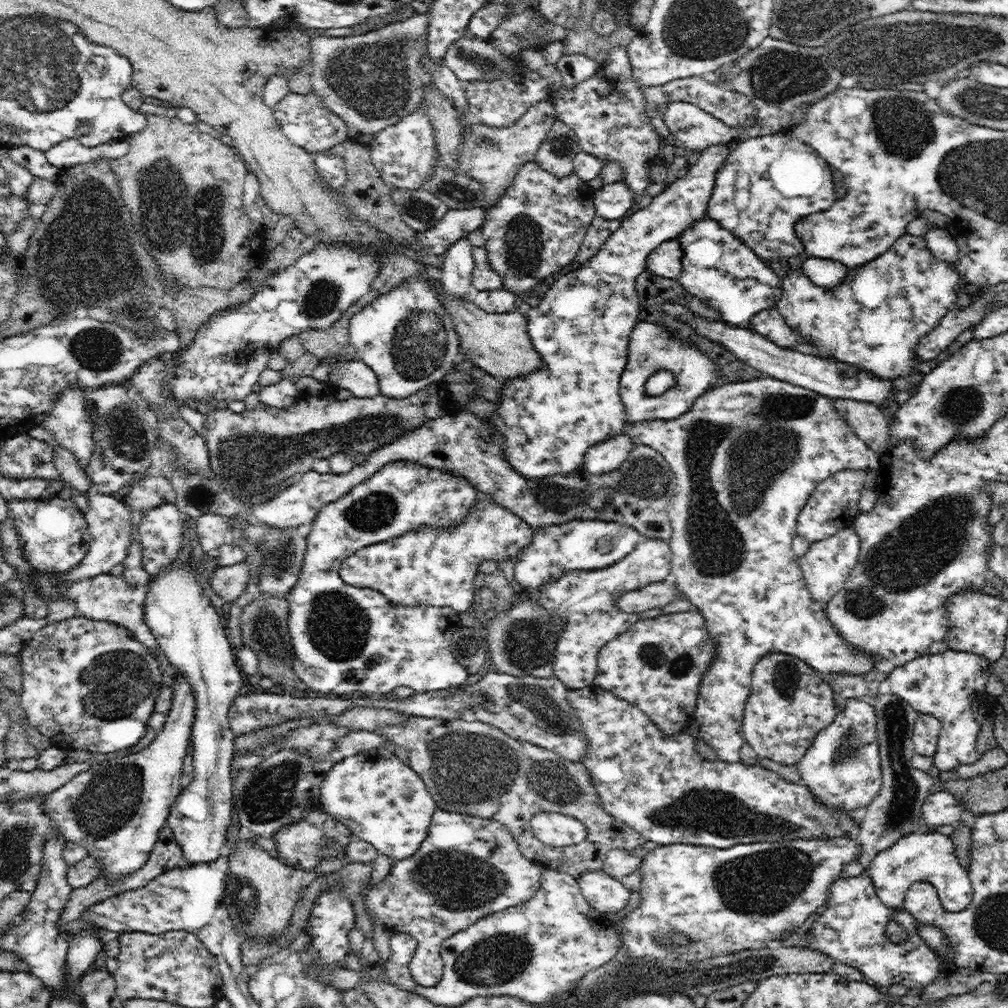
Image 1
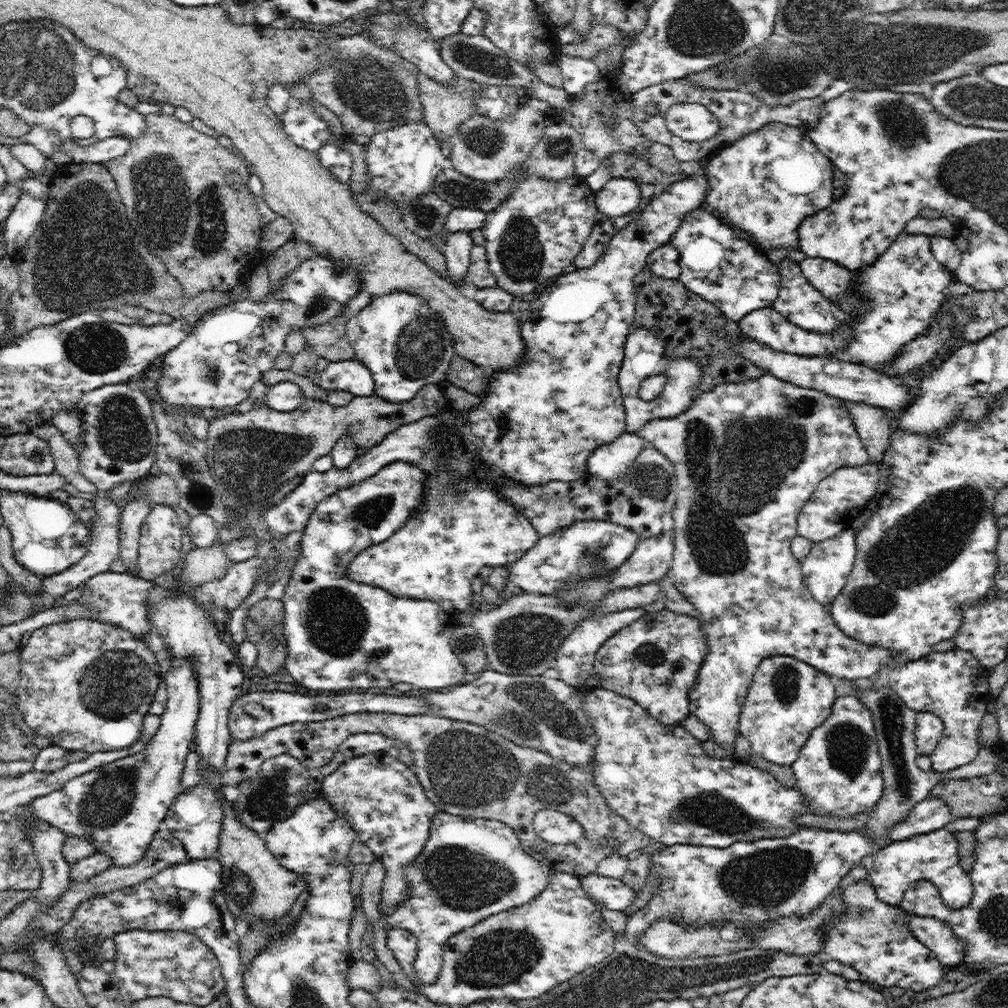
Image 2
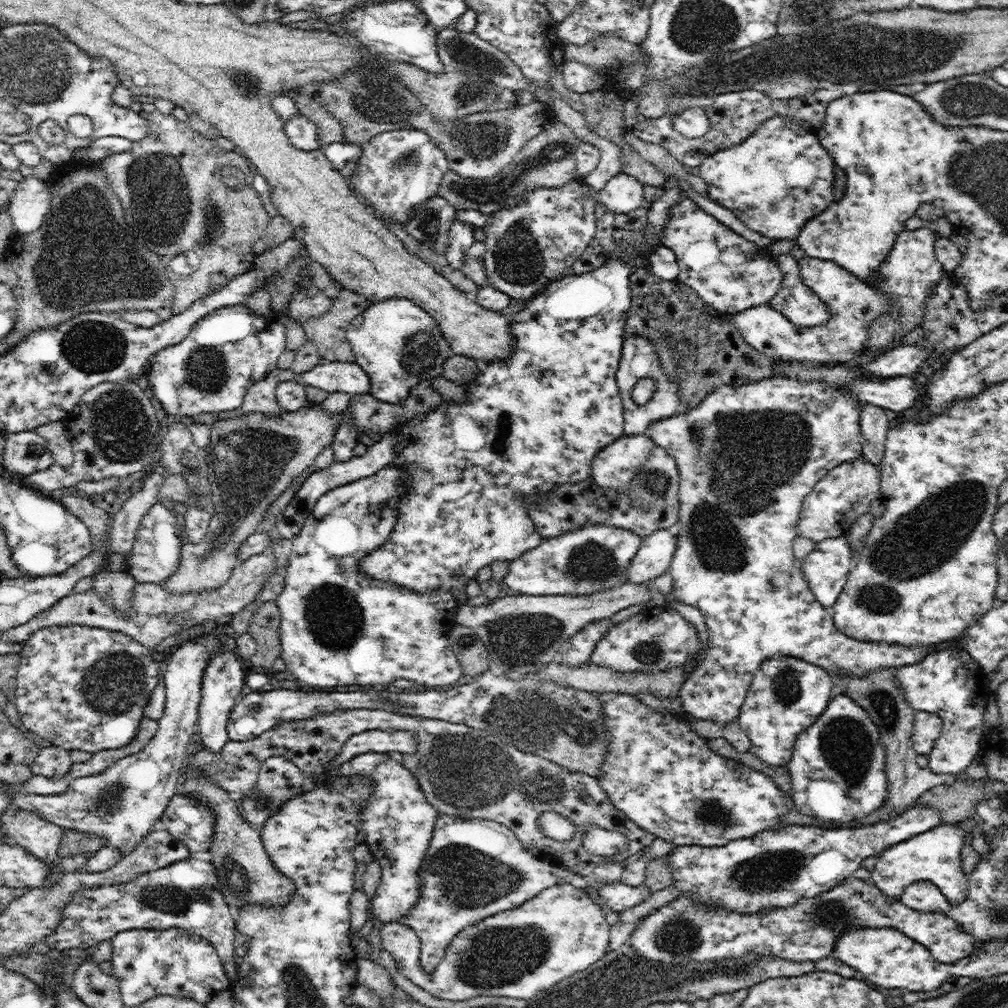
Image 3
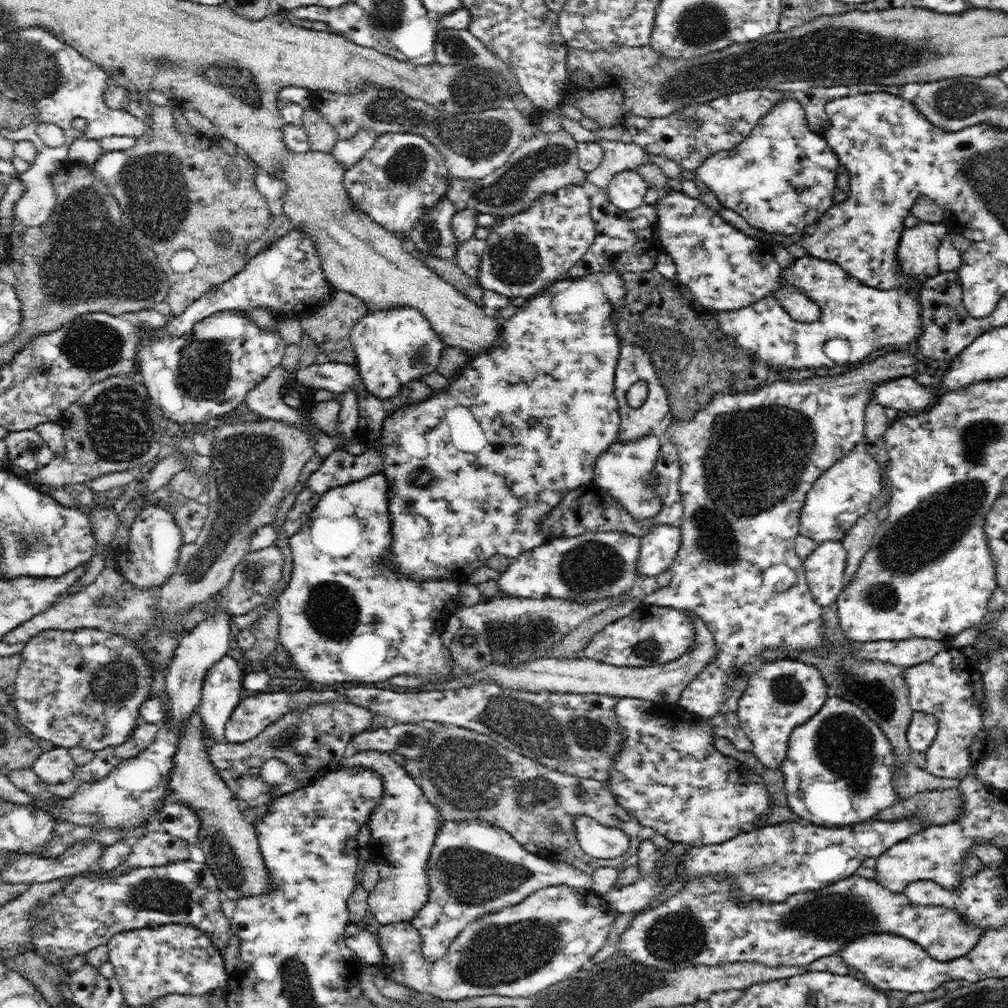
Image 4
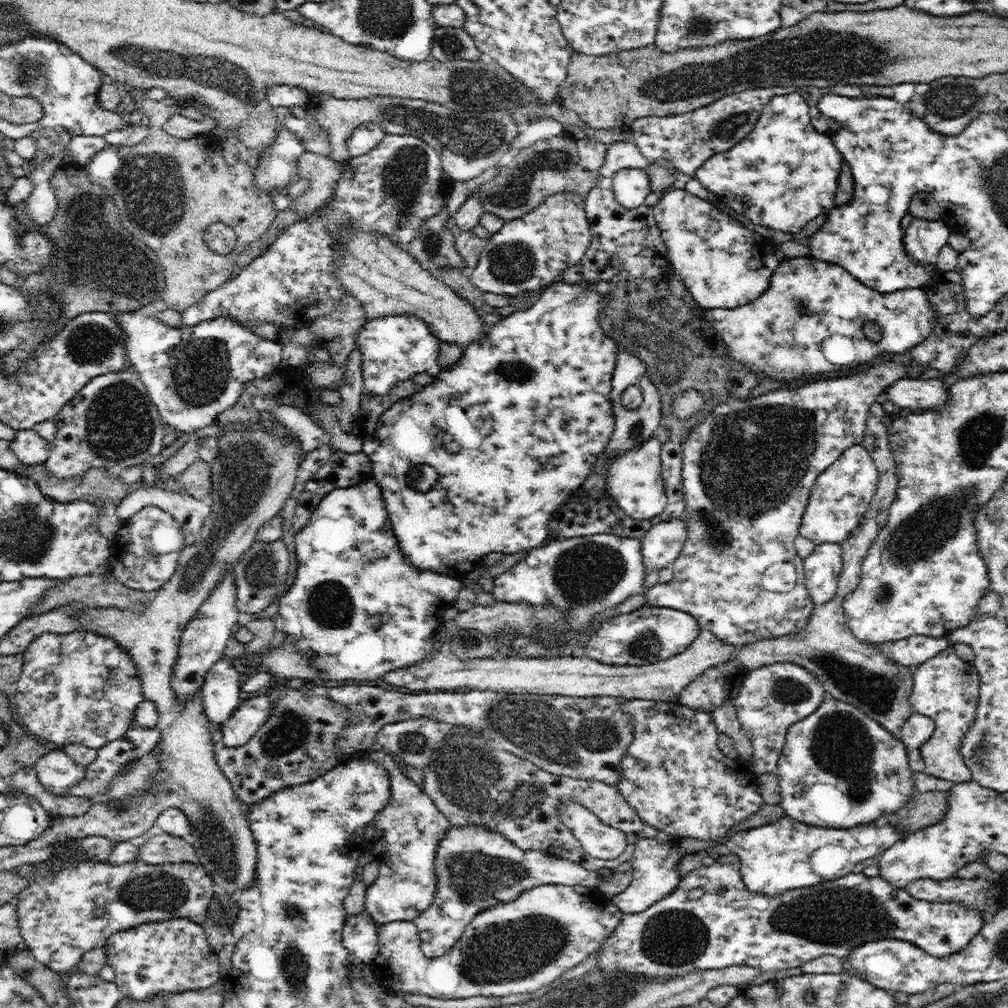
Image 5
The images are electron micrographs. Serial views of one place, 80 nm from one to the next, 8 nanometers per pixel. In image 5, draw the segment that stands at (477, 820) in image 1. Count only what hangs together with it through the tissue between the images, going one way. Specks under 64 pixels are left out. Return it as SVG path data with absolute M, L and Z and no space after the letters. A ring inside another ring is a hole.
M480 825L450 827L439 842L435 854L436 896L432 904L413 923L419 930L421 950L428 958L440 958L464 934L474 916L492 903L516 899L530 888L544 884L598 886L599 871L588 870L581 864L541 850L522 850L504 835Z

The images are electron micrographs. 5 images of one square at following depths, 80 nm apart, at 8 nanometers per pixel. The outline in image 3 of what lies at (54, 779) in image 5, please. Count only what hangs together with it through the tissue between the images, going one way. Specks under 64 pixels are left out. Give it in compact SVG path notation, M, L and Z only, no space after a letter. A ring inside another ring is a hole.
M52 744L42 747L38 757L30 764L34 775L42 775L51 779L63 777L70 772L72 766L70 752Z

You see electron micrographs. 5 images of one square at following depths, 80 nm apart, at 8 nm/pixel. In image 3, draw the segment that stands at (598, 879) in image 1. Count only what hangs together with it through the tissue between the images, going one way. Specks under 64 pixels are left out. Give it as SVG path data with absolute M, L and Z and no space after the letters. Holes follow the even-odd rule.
M621 880L604 883L596 889L599 890L599 897L607 906L618 913L640 904L651 895L650 889L645 884L632 886L624 884Z

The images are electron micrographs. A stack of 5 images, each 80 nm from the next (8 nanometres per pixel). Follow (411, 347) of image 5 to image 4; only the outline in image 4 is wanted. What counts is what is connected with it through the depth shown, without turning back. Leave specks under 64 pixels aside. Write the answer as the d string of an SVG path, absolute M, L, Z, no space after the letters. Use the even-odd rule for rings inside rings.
M402 305L384 310L369 310L366 316L356 321L350 338L364 388L384 400L394 398L406 388L408 382L437 372L445 348L439 333L432 329L428 319L420 311Z

